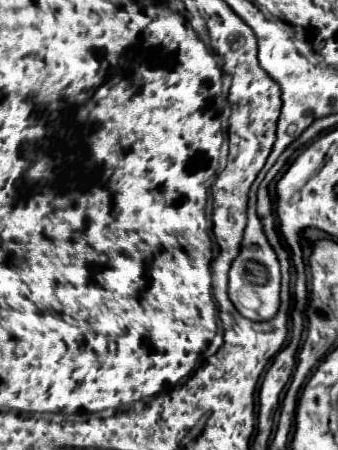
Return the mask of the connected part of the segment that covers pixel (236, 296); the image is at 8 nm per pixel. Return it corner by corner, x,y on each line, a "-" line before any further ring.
255,201
251,205
251,211
247,211
247,227
243,231
243,241
241,241
241,251
233,259
231,269
229,269
229,299
235,307
235,311
251,321
265,321
271,319
277,313
279,307
279,263
275,251
271,251
265,235
261,221
255,213

